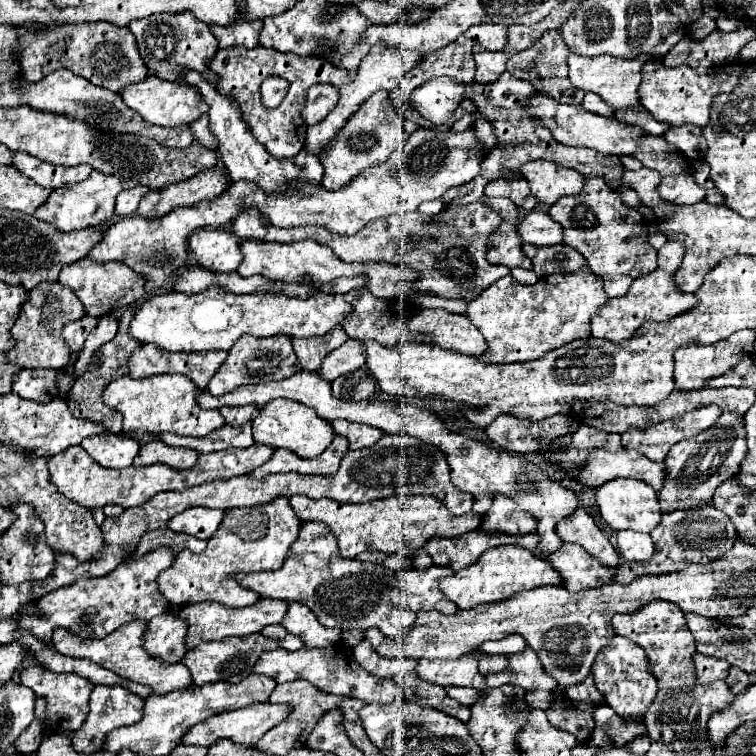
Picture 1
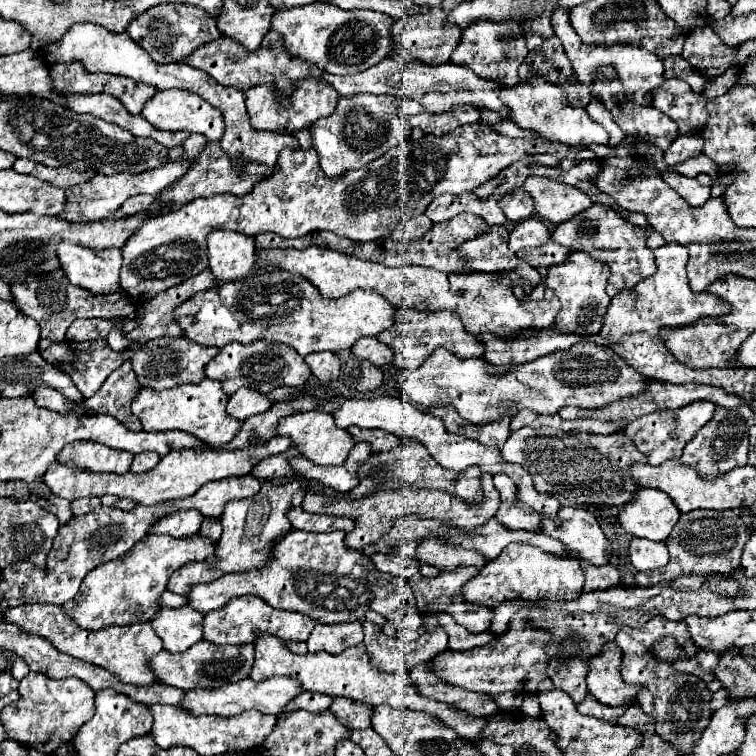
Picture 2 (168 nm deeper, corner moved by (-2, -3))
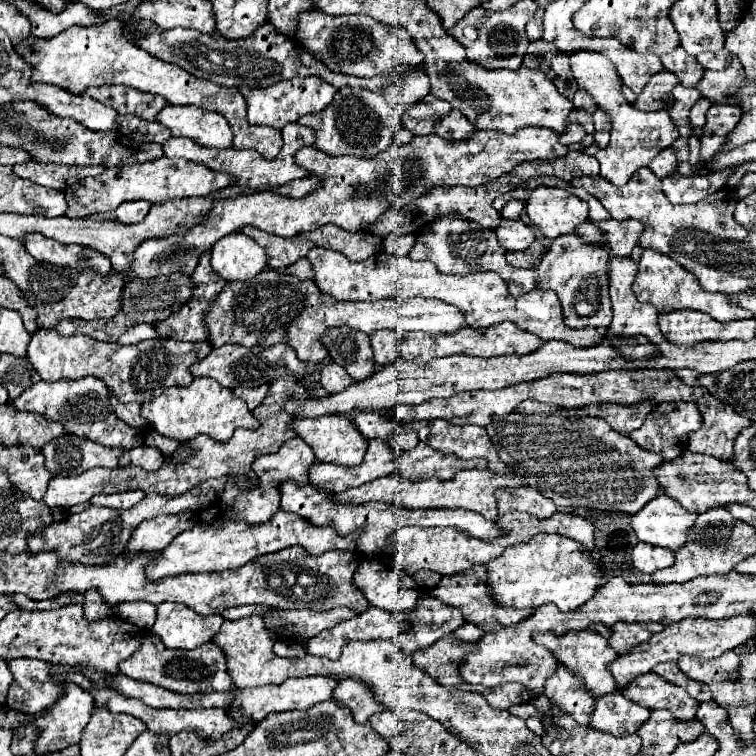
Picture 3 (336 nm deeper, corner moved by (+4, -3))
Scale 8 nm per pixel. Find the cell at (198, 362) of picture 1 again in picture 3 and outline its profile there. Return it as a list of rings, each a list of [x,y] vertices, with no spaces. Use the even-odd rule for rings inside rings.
[[[38,330],[32,334],[30,346],[28,346],[28,360],[32,362],[32,366],[38,370],[38,374],[42,376],[42,380],[46,382],[54,382],[54,380],[62,380],[62,378],[70,378],[70,380],[78,380],[84,376],[96,376],[100,380],[104,380],[104,384],[114,390],[114,394],[118,396],[120,402],[138,402],[144,404],[156,396],[160,396],[160,392],[168,386],[188,386],[194,376],[190,374],[190,366],[200,362],[202,358],[206,358],[212,352],[212,346],[208,342],[178,342],[178,340],[170,340],[170,338],[152,338],[152,340],[144,340],[140,344],[134,346],[120,346],[120,344],[110,344],[110,342],[98,342],[90,336],[84,334],[74,334],[74,336],[60,336],[56,330]]]

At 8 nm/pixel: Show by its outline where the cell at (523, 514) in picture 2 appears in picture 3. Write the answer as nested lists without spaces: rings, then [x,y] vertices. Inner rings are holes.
[[[532,486],[496,490],[496,502],[498,502],[498,516],[508,512],[528,512],[536,518],[550,518],[556,512],[554,502],[550,502]]]

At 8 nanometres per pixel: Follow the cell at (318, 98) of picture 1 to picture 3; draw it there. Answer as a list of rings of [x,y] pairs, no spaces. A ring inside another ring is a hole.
[[[294,76],[290,80],[282,80],[282,82],[268,86],[268,88],[246,88],[246,86],[242,86],[238,90],[248,104],[248,122],[258,124],[258,126],[270,126],[276,130],[282,130],[286,124],[296,122],[304,114],[322,112],[332,102],[332,98],[336,94],[336,88],[318,76],[308,76],[308,78]]]

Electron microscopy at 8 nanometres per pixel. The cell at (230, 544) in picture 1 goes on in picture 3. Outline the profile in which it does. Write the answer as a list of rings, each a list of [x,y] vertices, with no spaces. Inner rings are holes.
[[[292,438],[290,442],[284,442],[282,448],[274,454],[266,454],[266,456],[260,456],[254,460],[252,464],[252,470],[254,474],[258,476],[258,488],[252,490],[252,492],[246,492],[246,490],[240,490],[232,484],[226,486],[220,502],[218,502],[218,508],[220,512],[234,520],[234,522],[248,522],[248,524],[264,524],[268,522],[280,508],[280,490],[278,486],[286,480],[292,480],[296,482],[298,486],[306,486],[308,484],[308,466],[314,462],[314,454],[310,452],[310,446],[306,446],[306,442],[302,442],[300,438]]]

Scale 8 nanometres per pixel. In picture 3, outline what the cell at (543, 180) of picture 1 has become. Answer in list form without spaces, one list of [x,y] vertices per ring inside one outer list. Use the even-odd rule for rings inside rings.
[[[536,186],[526,202],[526,214],[546,238],[558,238],[588,218],[588,204],[568,190]]]

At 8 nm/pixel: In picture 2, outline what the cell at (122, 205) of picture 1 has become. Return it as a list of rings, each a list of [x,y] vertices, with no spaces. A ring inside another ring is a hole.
[[[140,194],[140,196],[132,196],[124,202],[124,206],[120,208],[120,212],[124,216],[134,216],[134,214],[140,214],[144,210],[150,208],[150,204],[154,202],[154,198],[150,194]]]

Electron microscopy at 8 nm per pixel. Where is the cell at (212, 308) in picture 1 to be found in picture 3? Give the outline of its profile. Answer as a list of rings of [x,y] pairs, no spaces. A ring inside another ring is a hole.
[[[264,270],[250,282],[226,282],[224,290],[210,300],[204,326],[214,348],[224,344],[252,348],[282,342],[294,348],[302,362],[320,364],[328,356],[328,350],[322,346],[322,334],[328,328],[348,326],[364,334],[372,334],[374,330],[422,330],[428,334],[448,334],[468,324],[456,306],[442,300],[380,298],[374,302],[338,302],[328,294],[322,294],[312,280],[300,280],[290,274]]]

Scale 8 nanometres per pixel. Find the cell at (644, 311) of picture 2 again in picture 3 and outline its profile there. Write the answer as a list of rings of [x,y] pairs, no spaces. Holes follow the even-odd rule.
[[[646,248],[640,258],[638,276],[634,280],[634,294],[640,302],[654,304],[658,314],[666,314],[666,312],[674,312],[674,310],[698,310],[698,312],[706,312],[706,314],[714,316],[720,322],[744,320],[744,318],[752,316],[750,310],[738,306],[736,302],[730,302],[726,298],[726,294],[714,294],[714,292],[702,290],[698,286],[698,280],[688,270],[678,266],[678,262],[674,262],[666,254],[658,252],[658,250],[650,250],[650,248]]]

